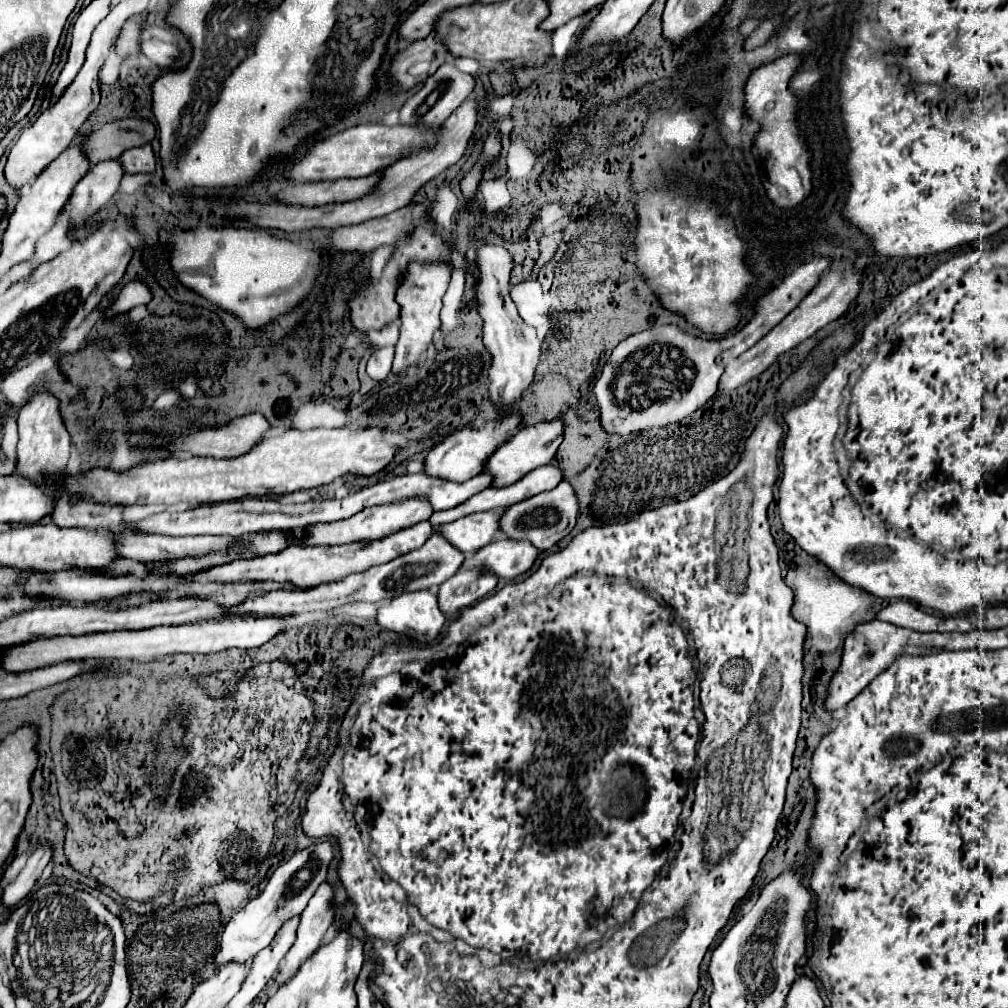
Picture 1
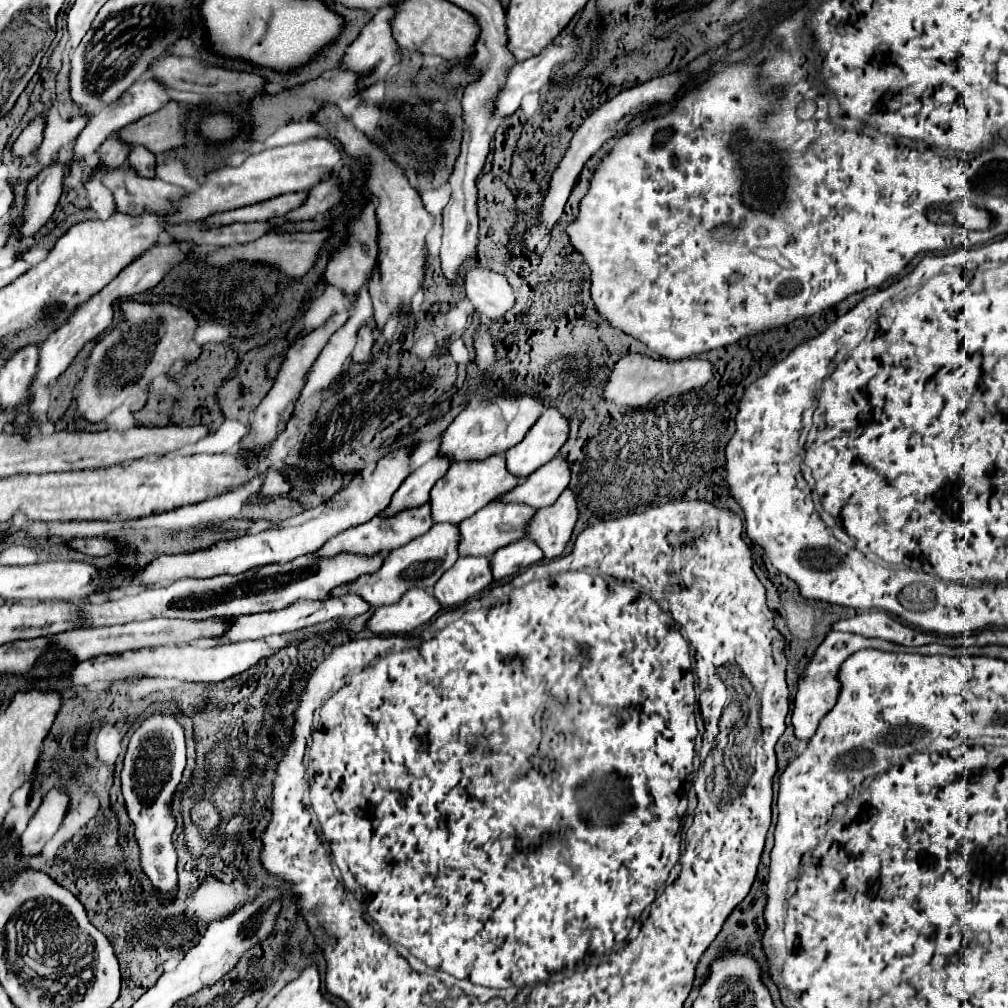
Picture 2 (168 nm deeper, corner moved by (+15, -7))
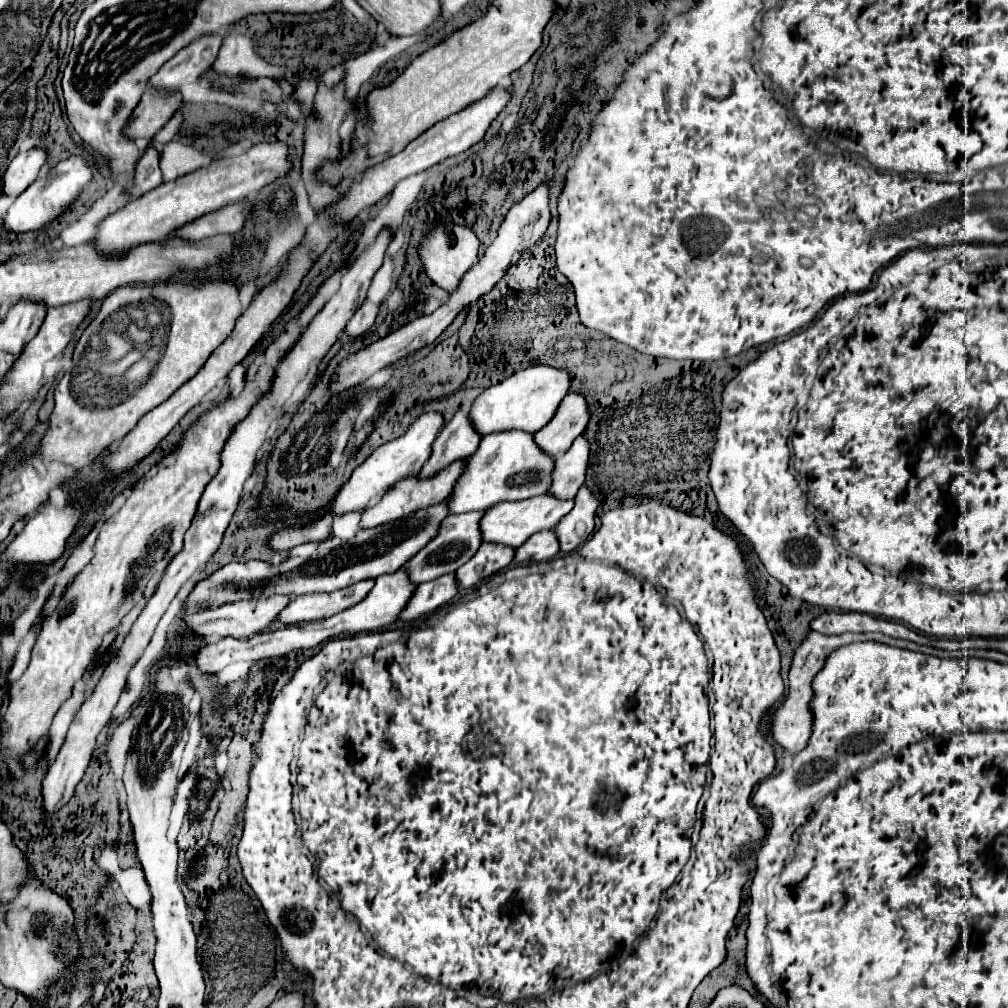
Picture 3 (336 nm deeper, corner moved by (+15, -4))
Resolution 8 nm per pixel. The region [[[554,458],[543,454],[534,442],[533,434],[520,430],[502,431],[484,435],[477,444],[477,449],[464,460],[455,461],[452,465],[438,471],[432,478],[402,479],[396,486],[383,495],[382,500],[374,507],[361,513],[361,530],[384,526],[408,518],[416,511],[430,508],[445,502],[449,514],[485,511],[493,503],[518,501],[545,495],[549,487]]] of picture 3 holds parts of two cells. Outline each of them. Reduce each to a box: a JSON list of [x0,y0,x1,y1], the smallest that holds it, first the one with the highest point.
[[445,430,554,514],[359,460,464,530]]

